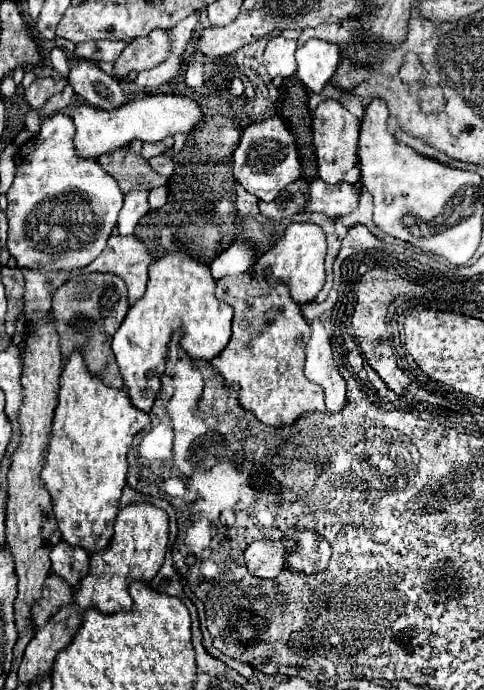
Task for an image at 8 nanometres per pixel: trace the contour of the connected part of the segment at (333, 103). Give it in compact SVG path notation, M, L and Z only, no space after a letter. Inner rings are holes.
M326 99L322 101L312 119L312 133L314 133L314 149L316 149L316 161L318 161L318 175L326 183L340 183L344 173L358 165L356 155L356 143L358 143L358 117L354 117L340 101Z

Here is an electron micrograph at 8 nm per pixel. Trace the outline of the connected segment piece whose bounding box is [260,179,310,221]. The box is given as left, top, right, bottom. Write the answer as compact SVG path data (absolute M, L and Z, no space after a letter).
M306 179L286 185L274 201L270 201L270 203L260 201L260 213L272 221L282 221L282 219L288 219L288 217L304 211L306 203L308 203L308 187L310 187L310 183Z

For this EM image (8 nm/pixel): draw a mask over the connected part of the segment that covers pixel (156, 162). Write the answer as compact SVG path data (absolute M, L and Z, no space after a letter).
M166 155L152 157L148 163L150 163L150 167L152 167L156 173L164 175L166 179L170 179L170 177L172 177L172 173L174 173L174 161L172 161L170 157L166 157Z

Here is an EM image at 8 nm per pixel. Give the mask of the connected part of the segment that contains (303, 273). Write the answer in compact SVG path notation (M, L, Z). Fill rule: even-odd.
M290 223L284 235L276 241L276 245L256 261L252 271L270 281L280 279L286 285L290 285L290 295L296 303L310 303L326 283L324 257L326 257L326 235L322 227L314 223Z

